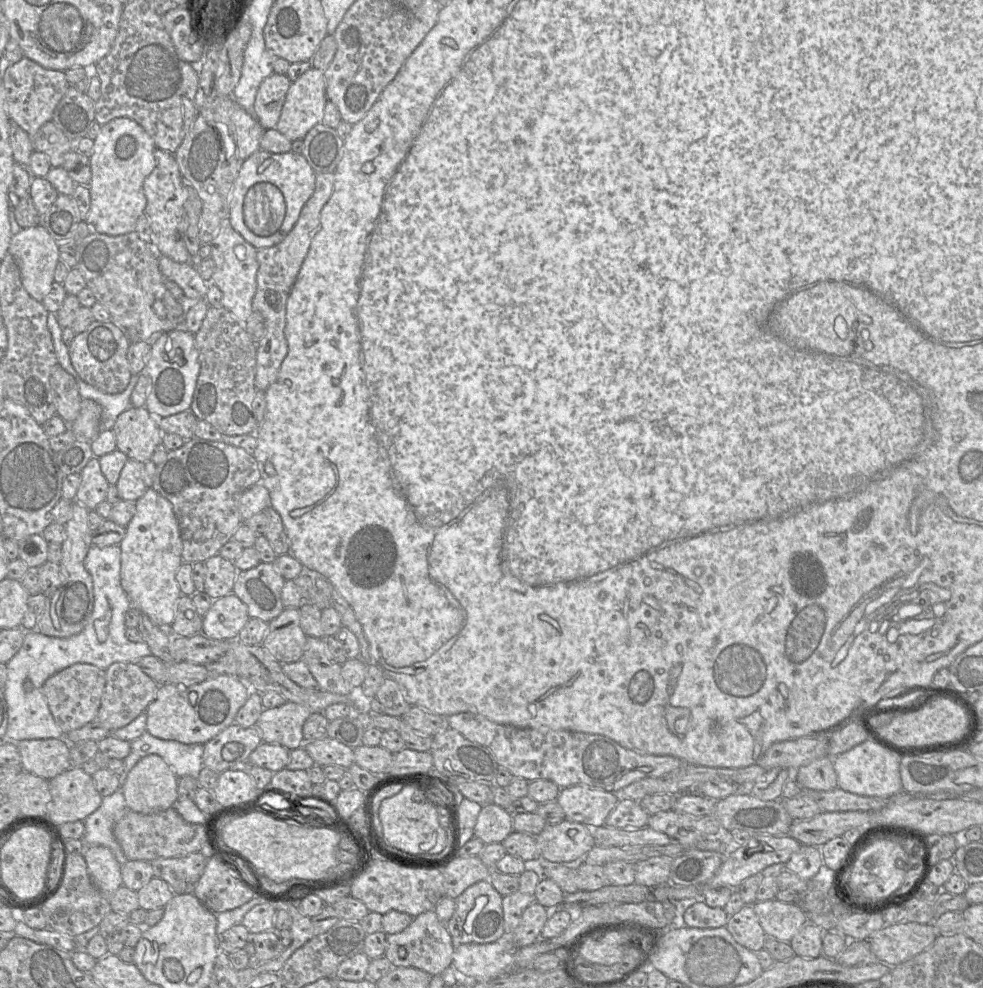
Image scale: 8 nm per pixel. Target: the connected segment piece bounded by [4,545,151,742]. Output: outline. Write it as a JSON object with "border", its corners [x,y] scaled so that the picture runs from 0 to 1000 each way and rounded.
{"border":[[[93,552],[85,571],[94,584],[96,597],[96,615],[86,636],[80,642],[68,646],[47,644],[36,638],[26,639],[21,656],[6,671],[6,749],[19,751],[33,748],[65,748],[66,744],[57,733],[44,701],[45,691],[58,680],[77,671],[93,672],[108,678],[115,671],[139,671],[144,665],[154,662],[152,654],[146,649],[133,650],[127,644],[127,620],[133,614],[133,608],[123,593],[122,553]]]}

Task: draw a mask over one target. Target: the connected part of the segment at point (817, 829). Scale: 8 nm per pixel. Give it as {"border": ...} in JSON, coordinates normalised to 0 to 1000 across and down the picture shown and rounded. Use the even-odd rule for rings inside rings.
{"border":[[[883,821],[835,822],[824,829],[808,830],[802,845],[816,855],[835,857],[866,838],[884,837],[885,824]]]}

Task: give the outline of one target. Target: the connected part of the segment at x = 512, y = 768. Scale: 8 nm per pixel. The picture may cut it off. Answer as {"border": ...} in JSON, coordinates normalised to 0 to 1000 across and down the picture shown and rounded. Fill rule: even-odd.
{"border":[[[468,721],[455,726],[458,738],[464,739],[474,748],[495,756],[503,764],[508,775],[517,778],[523,786],[543,790],[555,788],[563,790],[571,799],[584,795],[628,802],[640,794],[661,786],[670,786],[692,777],[697,772],[683,764],[664,764],[638,758],[627,750],[608,743],[598,743],[580,739],[563,739],[560,737],[527,737],[504,732],[491,725]]]}

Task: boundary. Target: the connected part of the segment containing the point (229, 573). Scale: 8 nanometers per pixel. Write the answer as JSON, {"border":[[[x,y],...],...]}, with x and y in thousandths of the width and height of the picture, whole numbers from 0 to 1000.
{"border":[[[219,562],[209,568],[209,574],[209,600],[217,607],[220,607],[237,599],[243,579],[237,568],[231,567],[224,562]]]}

